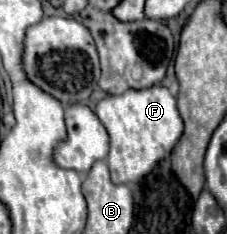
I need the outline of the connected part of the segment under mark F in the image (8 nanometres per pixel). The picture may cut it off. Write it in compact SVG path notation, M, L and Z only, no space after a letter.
M151 86L147 90L127 90L121 96L105 96L95 114L103 122L111 138L111 150L107 156L111 180L115 184L137 184L157 164L167 158L183 136L183 120L177 112L175 98L165 86Z

